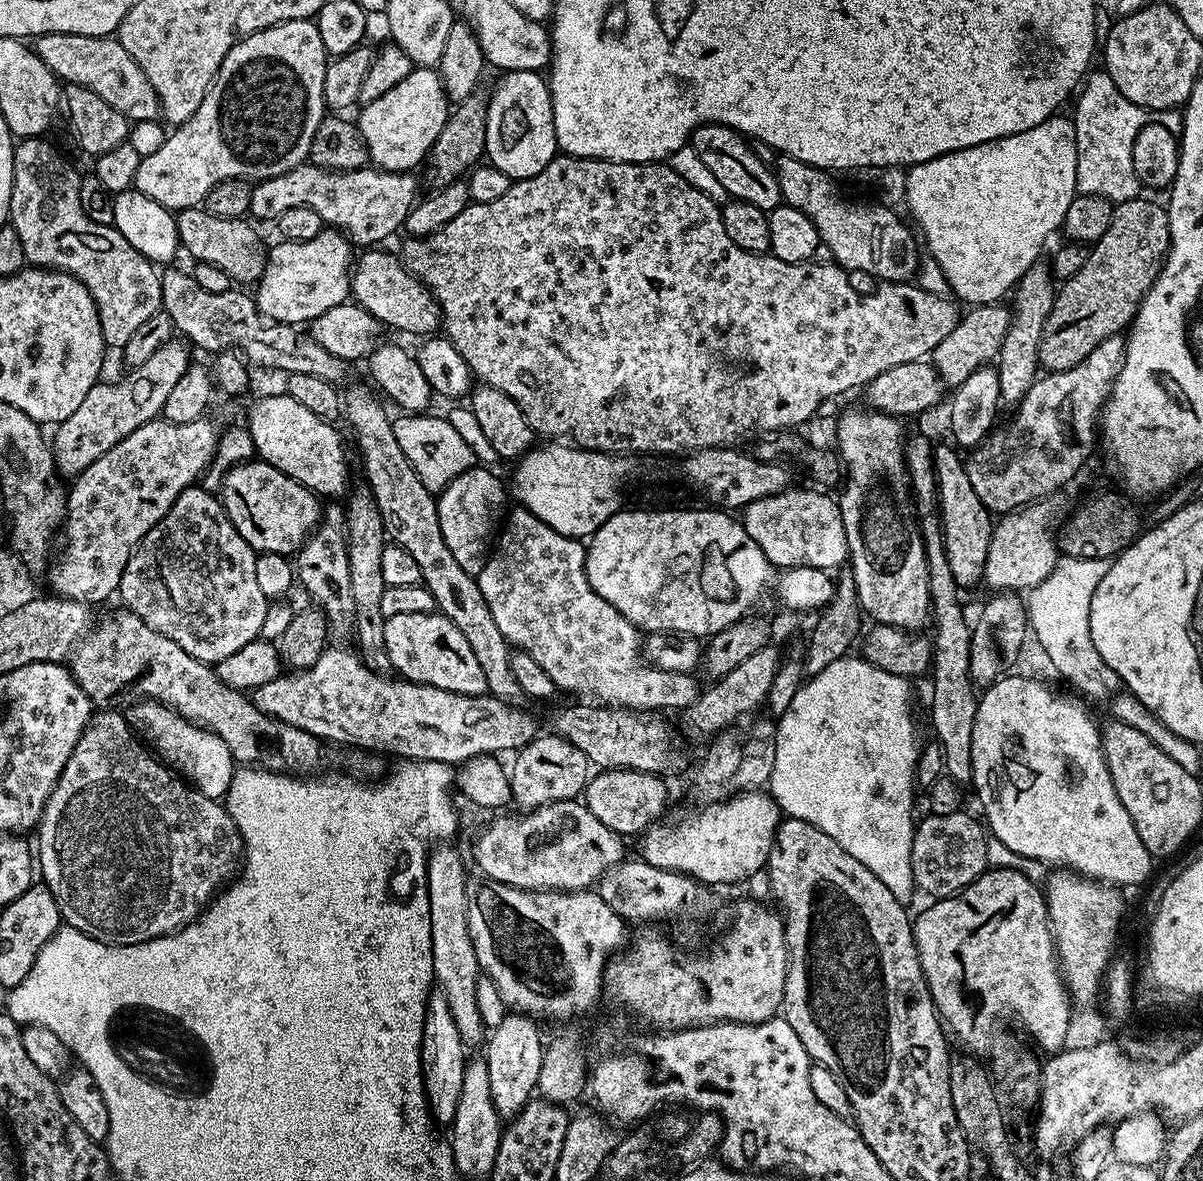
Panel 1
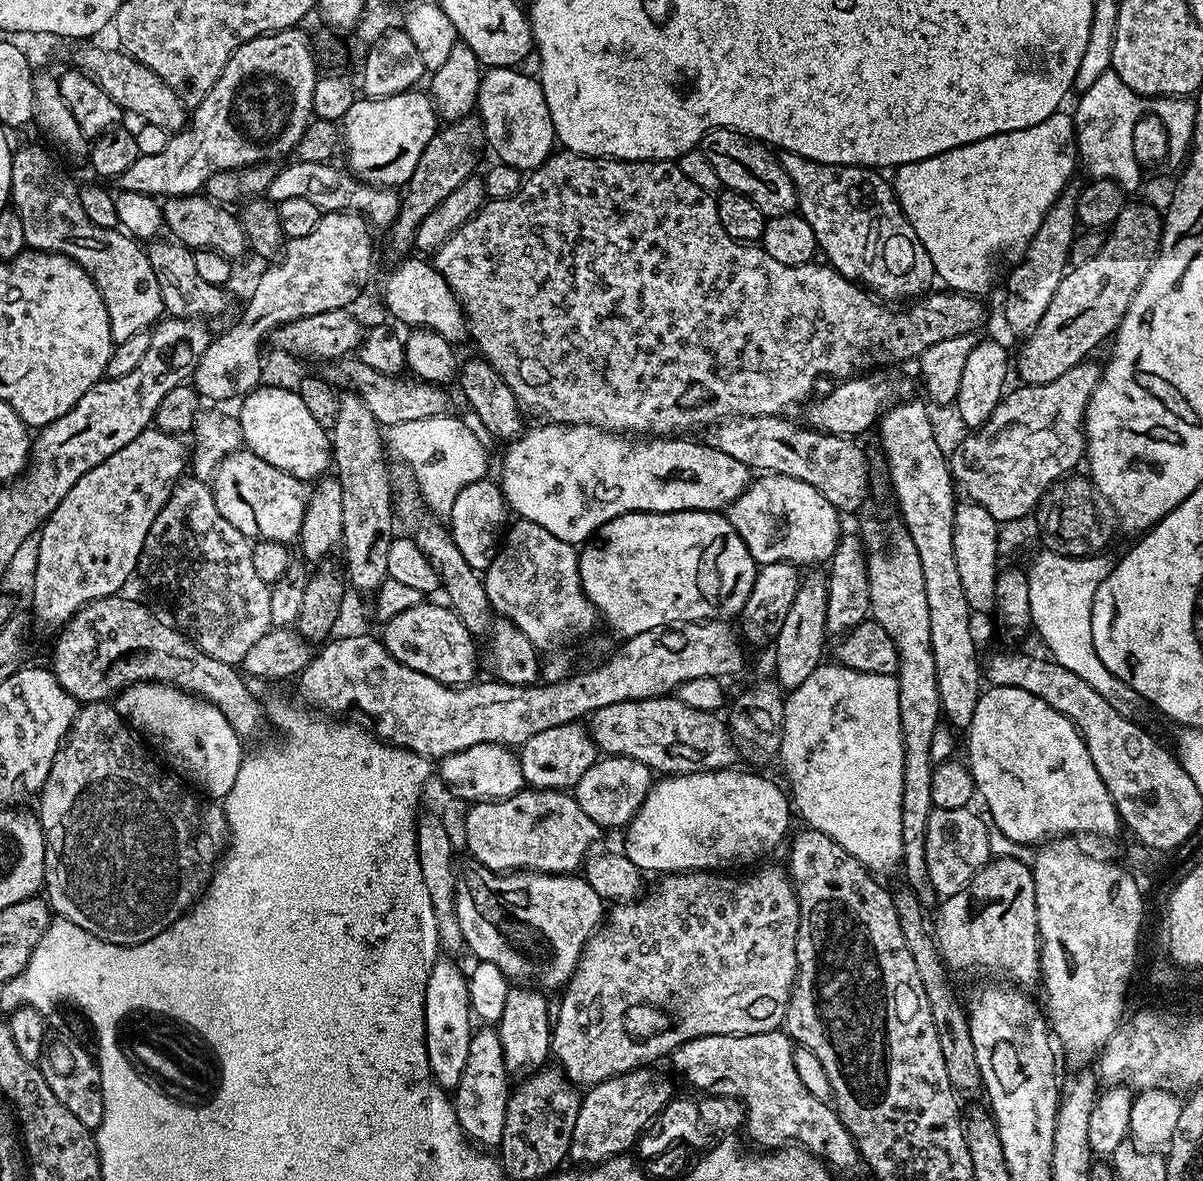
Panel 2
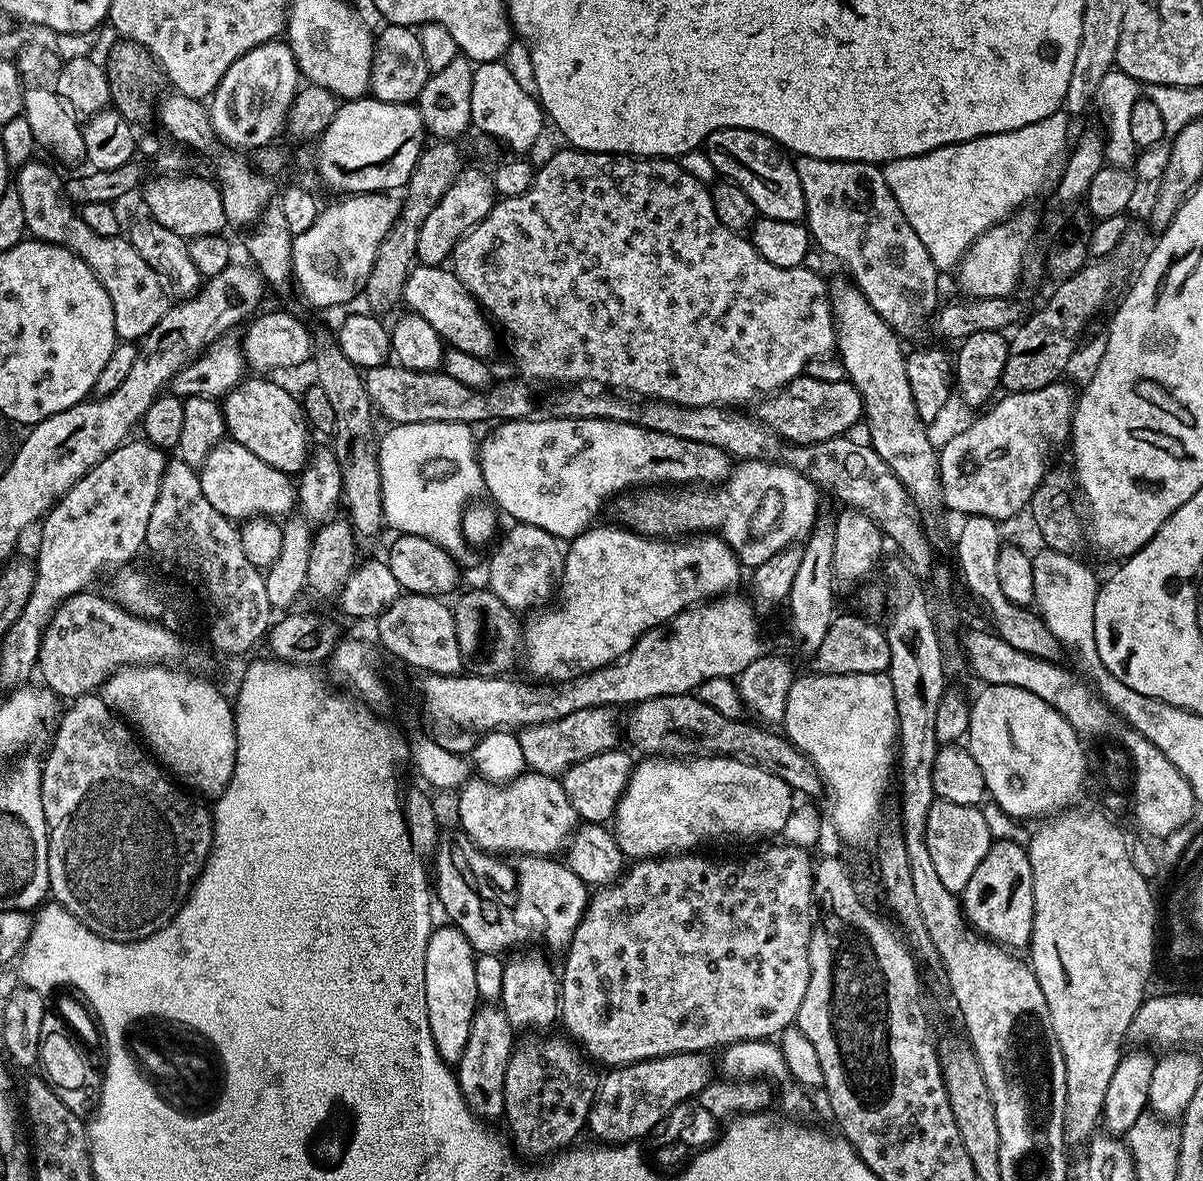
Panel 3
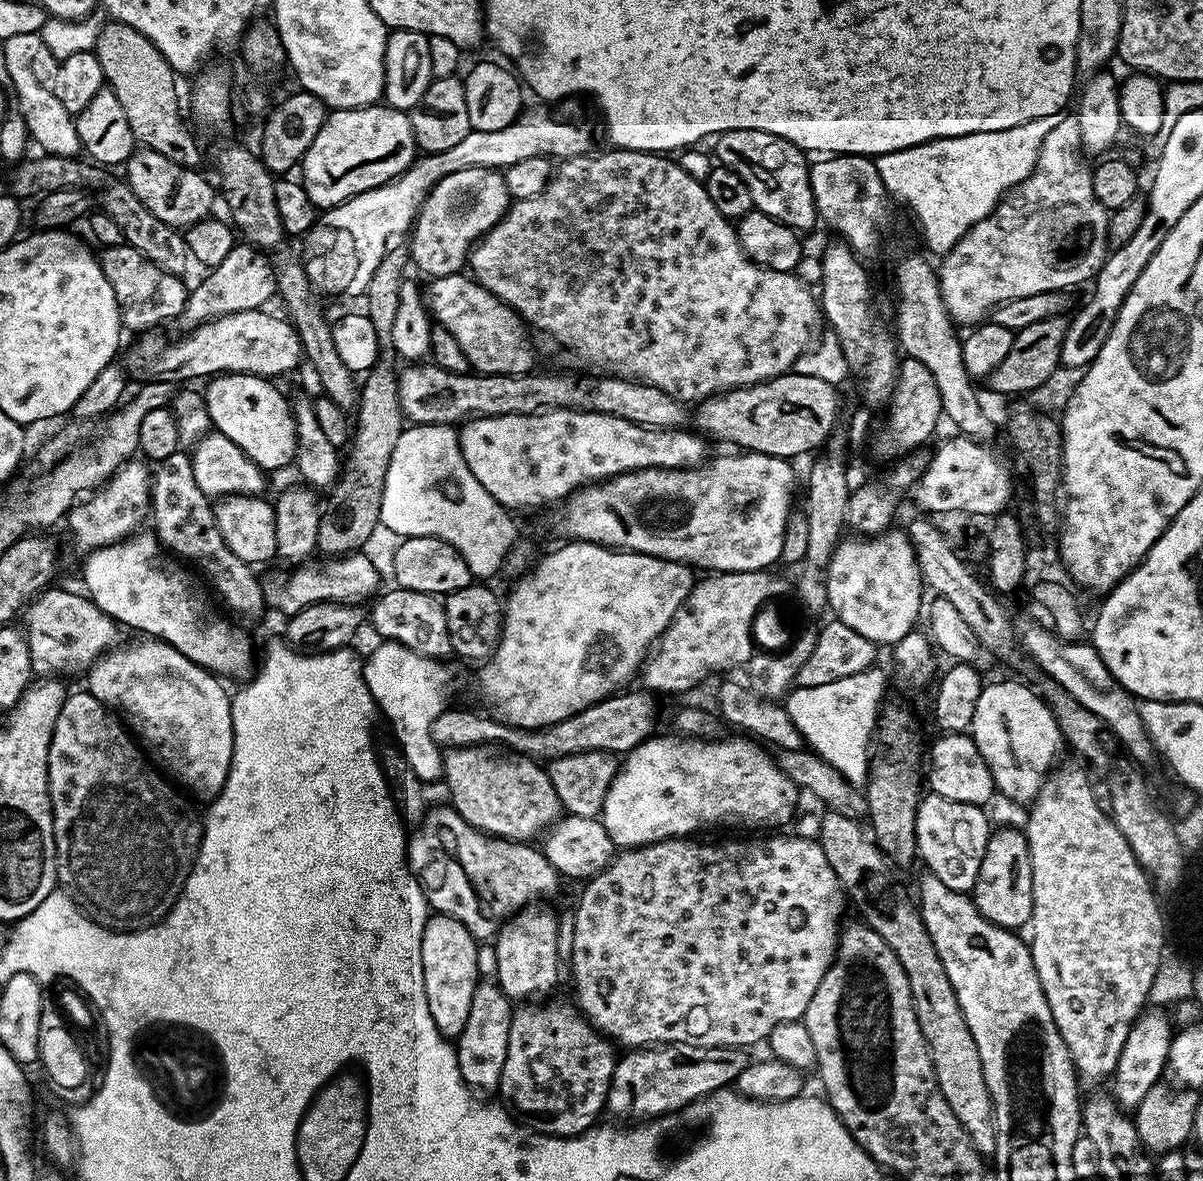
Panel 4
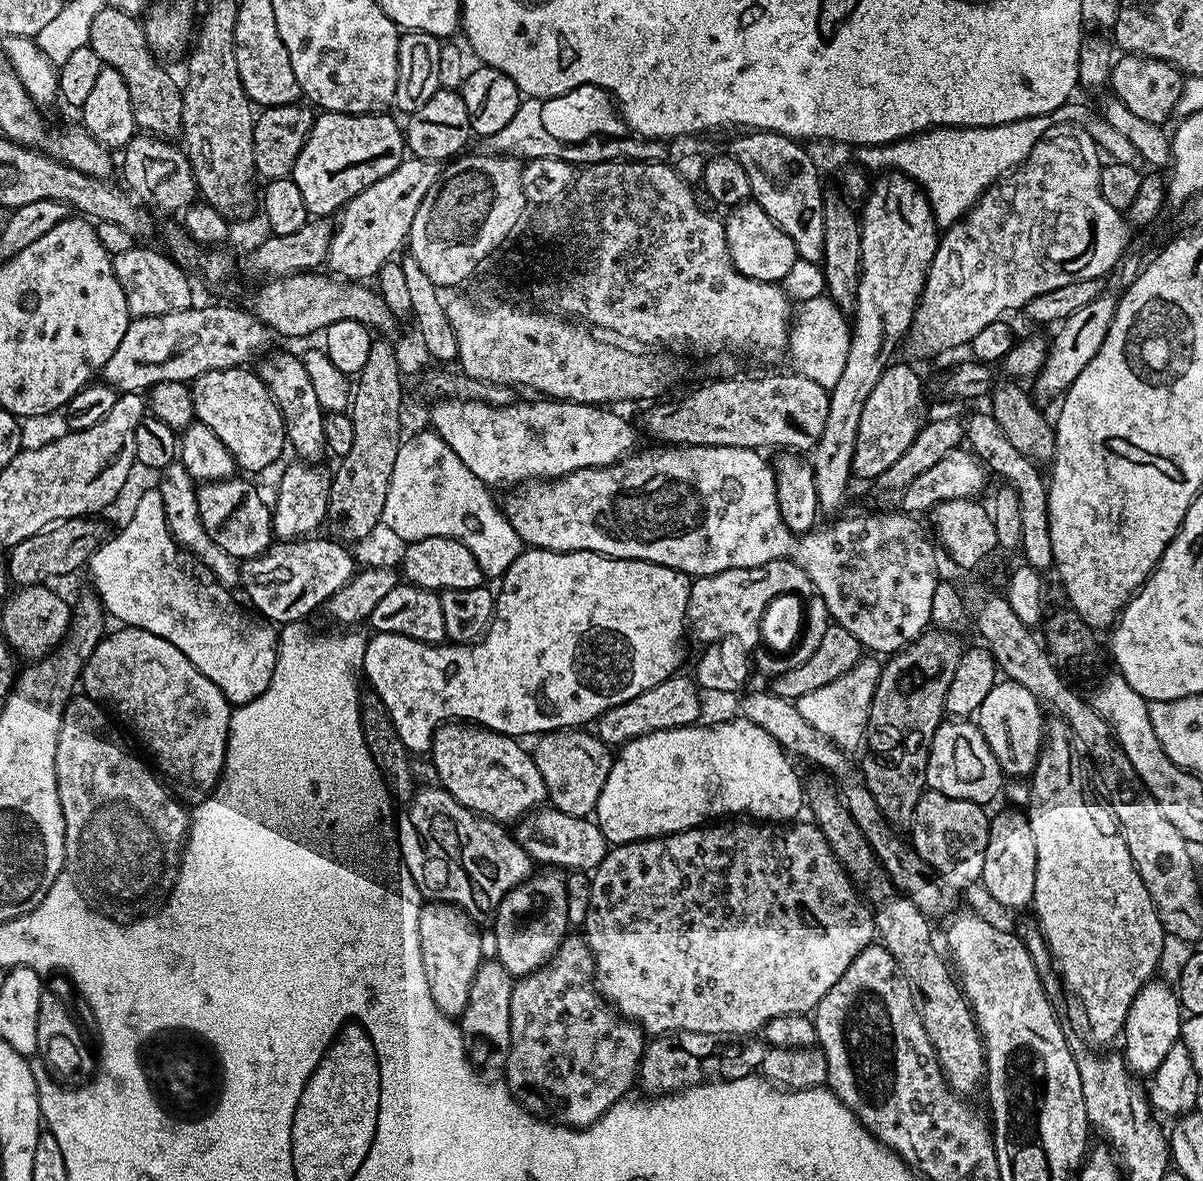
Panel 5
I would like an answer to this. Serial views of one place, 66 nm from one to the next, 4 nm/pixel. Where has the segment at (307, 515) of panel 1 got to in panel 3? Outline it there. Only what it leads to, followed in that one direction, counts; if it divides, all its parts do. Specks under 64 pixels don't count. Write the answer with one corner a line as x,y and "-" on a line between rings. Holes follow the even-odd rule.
221,440
214,450
210,450
198,471
202,494
206,494
210,506
233,522
261,517
282,518
295,509
297,489
293,479
268,462
262,462
258,454
250,454
250,450
246,450
246,446
237,440

